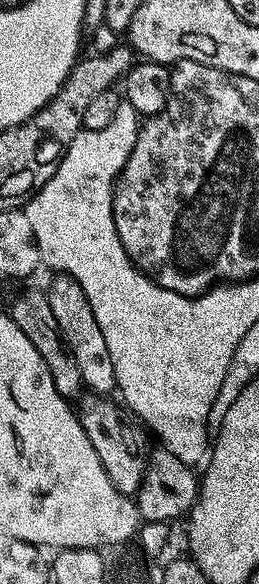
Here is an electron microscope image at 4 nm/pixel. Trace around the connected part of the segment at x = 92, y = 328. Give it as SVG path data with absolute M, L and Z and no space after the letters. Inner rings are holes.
M65 276L55 278L58 279L48 287L50 303L61 325L62 335L70 345L72 356L76 356L76 364L80 364L82 385L94 396L113 395L118 390L116 368L112 368L112 352L108 352L104 332L100 332L100 324L96 324L96 312L92 312L92 304L78 282Z

